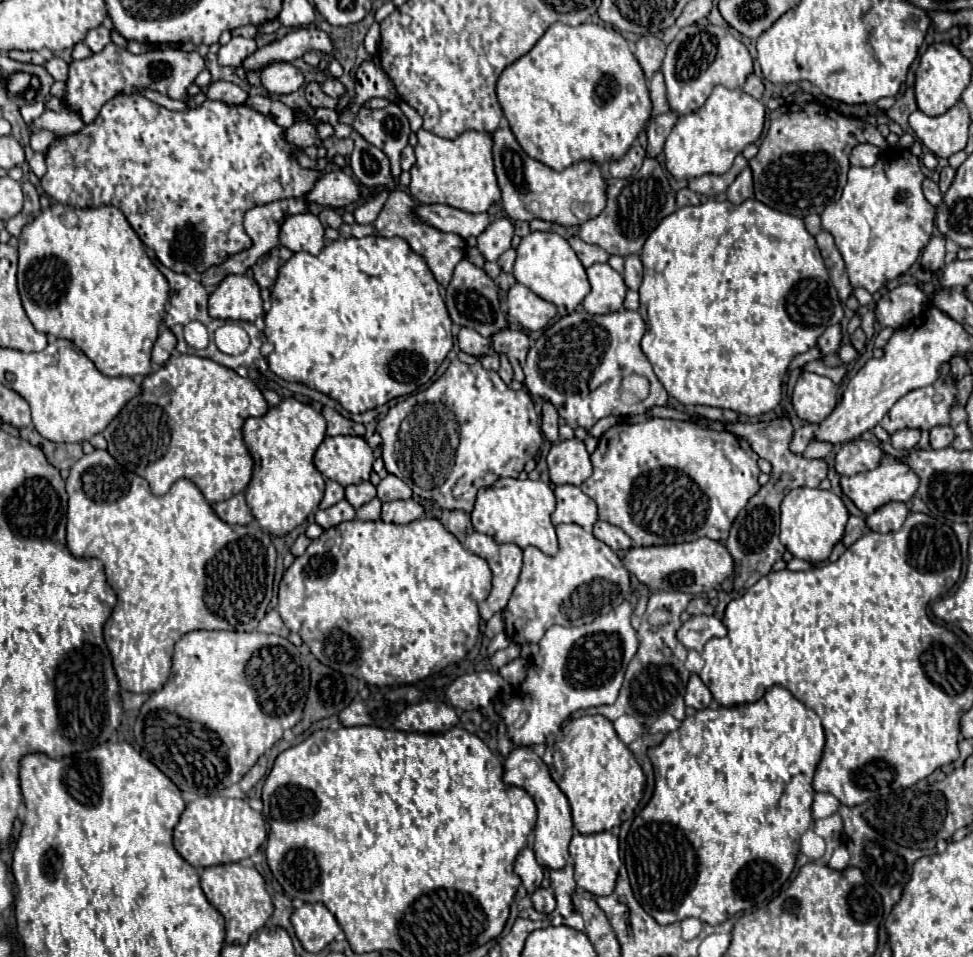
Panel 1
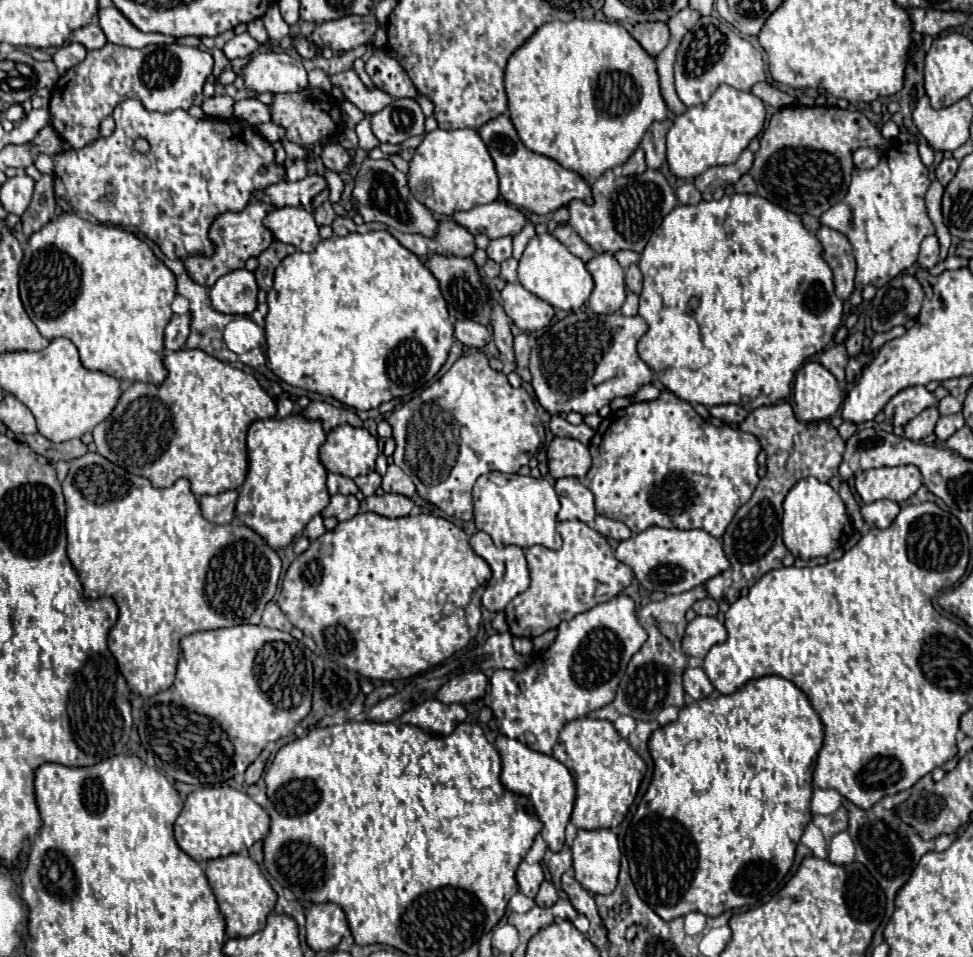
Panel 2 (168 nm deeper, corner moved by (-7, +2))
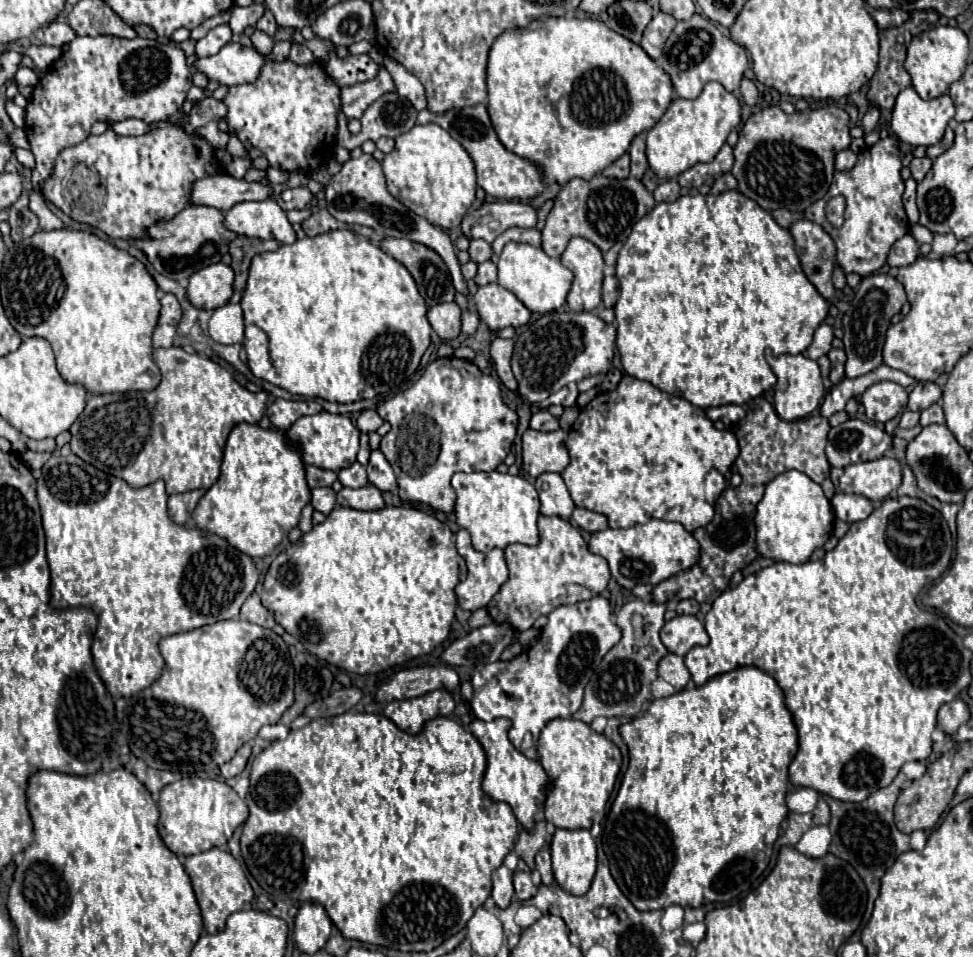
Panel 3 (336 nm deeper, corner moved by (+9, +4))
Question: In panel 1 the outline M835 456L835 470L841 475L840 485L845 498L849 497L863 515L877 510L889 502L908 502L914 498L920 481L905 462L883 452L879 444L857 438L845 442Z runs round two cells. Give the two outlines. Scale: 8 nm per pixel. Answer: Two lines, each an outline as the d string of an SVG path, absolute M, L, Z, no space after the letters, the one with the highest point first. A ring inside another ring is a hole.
M857 438L845 442L835 456L835 470L840 475L855 476L879 466L886 452L871 440Z
M887 454L884 455L879 466L873 468L873 470L860 472L855 476L841 475L840 479L843 495L845 498L849 497L854 502L854 505L863 512L863 515L869 515L869 513L877 510L879 506L889 502L906 503L909 500L911 501L914 495L917 494L916 491L920 484L917 474L911 470L909 465Z

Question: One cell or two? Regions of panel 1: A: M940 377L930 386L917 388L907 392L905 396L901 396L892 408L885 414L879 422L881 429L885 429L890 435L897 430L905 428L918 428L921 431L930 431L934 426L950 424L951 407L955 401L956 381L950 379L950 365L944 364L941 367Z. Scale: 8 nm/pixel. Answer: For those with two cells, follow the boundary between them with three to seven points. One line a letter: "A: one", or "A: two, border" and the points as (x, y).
A: one

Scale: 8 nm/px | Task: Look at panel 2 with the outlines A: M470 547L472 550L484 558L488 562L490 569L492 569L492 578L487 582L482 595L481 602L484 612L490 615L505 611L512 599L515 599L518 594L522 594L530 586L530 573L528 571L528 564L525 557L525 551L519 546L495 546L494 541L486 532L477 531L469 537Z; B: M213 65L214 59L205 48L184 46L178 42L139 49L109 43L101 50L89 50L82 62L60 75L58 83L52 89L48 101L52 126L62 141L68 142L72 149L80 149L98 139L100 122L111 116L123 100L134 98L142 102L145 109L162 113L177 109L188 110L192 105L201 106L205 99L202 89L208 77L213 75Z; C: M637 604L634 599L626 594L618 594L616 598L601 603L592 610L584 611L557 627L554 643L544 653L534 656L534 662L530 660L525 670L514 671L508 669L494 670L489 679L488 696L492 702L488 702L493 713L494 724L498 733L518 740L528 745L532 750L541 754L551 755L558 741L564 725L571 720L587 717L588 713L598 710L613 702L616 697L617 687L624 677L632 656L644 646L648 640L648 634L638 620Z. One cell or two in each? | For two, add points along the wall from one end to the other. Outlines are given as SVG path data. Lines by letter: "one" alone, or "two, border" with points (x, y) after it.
A: one
B: one
C: one

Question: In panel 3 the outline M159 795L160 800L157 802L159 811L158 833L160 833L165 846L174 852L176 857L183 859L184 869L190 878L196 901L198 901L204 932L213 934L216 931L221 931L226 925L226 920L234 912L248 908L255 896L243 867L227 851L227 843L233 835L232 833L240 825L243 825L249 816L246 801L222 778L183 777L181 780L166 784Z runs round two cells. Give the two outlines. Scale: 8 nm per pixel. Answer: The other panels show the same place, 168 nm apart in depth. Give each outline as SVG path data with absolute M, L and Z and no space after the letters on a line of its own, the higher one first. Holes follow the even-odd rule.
M183 777L166 784L159 795L158 833L165 846L182 859L215 847L227 849L232 833L243 825L249 816L245 799L222 778Z
M215 847L200 854L187 856L182 863L198 901L205 933L213 934L223 930L226 920L234 912L250 906L255 896L253 889L248 883L243 867L227 849Z

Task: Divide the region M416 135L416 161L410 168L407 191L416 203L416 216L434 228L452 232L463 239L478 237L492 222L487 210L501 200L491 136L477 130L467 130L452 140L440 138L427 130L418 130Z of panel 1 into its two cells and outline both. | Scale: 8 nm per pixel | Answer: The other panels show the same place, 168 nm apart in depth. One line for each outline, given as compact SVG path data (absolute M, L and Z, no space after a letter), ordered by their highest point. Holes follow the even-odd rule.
M418 130L416 135L418 139L417 146L414 147L416 161L410 168L410 183L407 191L416 205L447 204L465 212L478 214L487 212L491 205L500 202L501 191L494 170L493 142L489 134L467 130L452 140L440 138L427 130Z
M447 204L416 205L415 211L416 216L425 223L443 232L457 234L463 239L478 237L492 222L487 212L474 214Z

